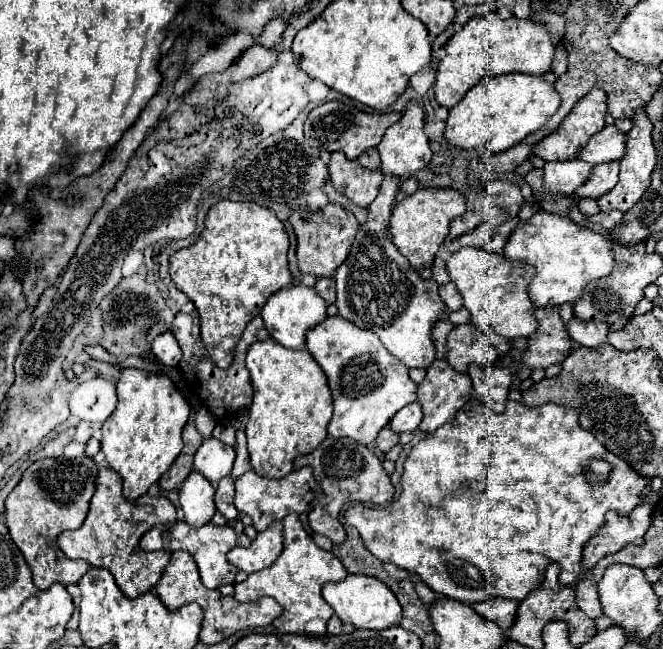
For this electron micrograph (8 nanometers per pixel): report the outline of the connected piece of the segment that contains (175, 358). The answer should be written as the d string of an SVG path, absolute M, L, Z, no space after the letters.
M170 331L162 333L160 337L156 337L156 341L152 341L152 353L162 365L178 367L180 363L180 345Z

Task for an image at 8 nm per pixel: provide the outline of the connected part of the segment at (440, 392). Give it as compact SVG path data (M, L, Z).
M436 359L428 369L426 369L426 377L418 383L418 403L422 405L424 411L424 419L420 423L420 429L424 433L434 433L440 425L450 423L454 419L454 415L462 409L464 403L468 403L472 397L472 381L466 373L458 373L454 371L448 361L444 359Z

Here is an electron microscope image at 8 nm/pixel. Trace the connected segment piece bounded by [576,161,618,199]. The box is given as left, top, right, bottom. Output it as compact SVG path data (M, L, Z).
M612 161L608 165L598 165L592 171L592 177L576 189L578 197L590 197L600 199L604 193L608 193L618 181L618 161Z

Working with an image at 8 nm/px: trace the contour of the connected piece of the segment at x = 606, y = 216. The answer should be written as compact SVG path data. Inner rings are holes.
M612 211L612 213L598 213L598 215L592 215L592 217L588 217L588 221L590 221L590 223L596 223L596 225L608 229L608 231L612 231L616 225L622 223L622 217L624 217L624 213Z

